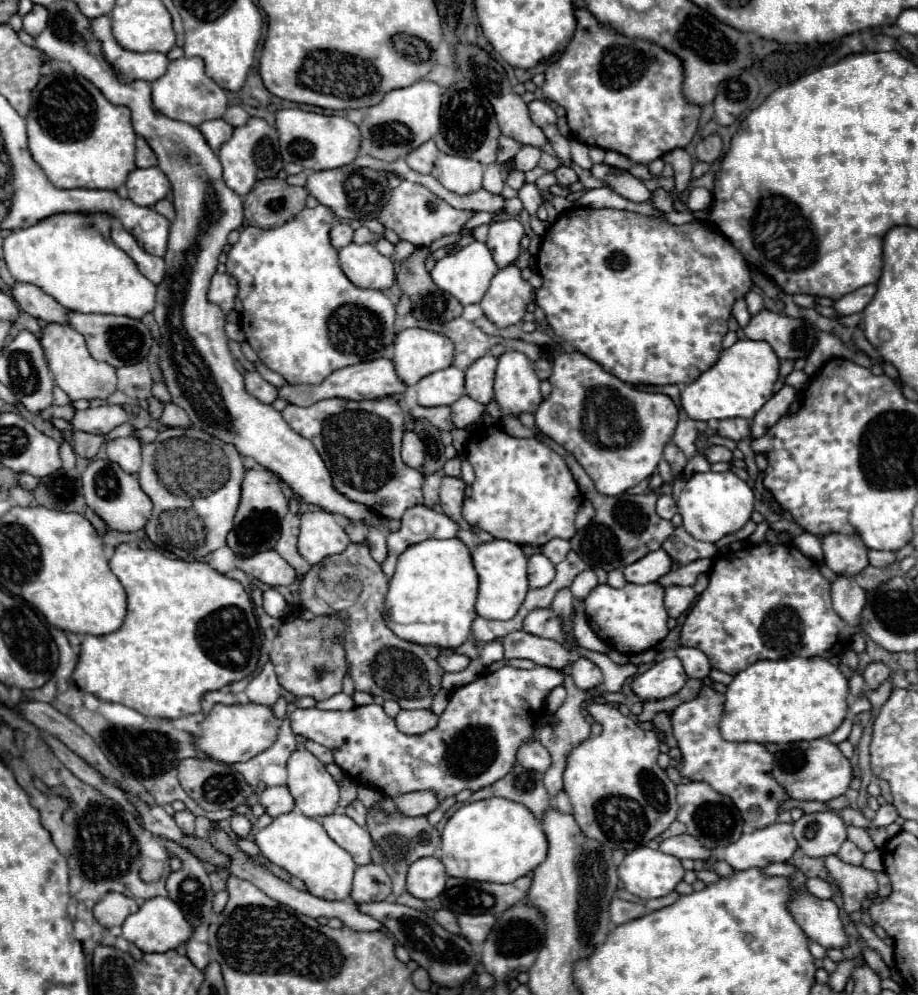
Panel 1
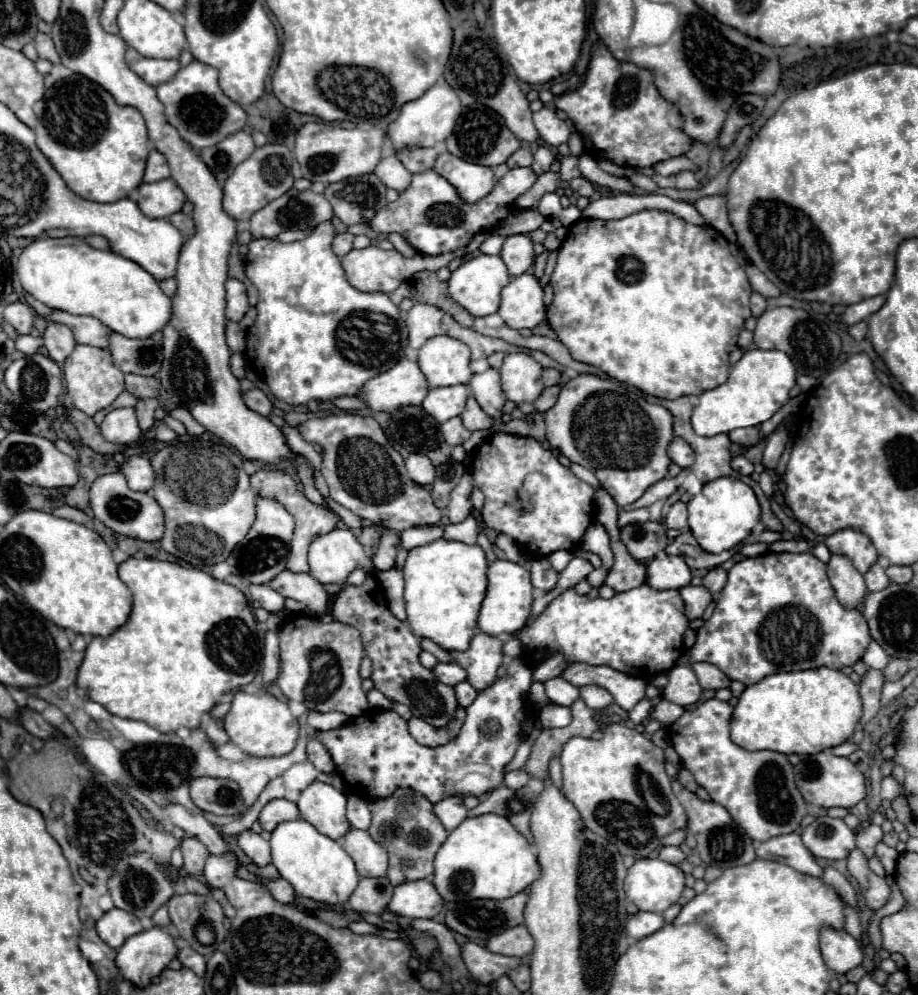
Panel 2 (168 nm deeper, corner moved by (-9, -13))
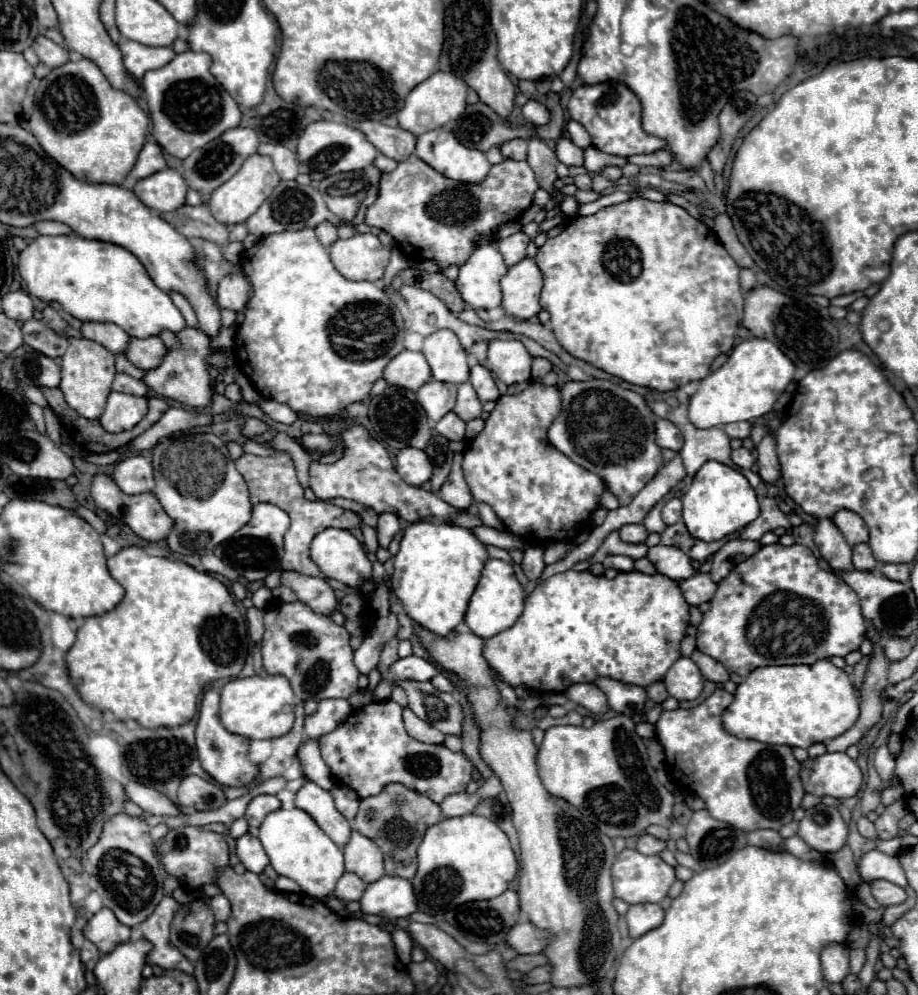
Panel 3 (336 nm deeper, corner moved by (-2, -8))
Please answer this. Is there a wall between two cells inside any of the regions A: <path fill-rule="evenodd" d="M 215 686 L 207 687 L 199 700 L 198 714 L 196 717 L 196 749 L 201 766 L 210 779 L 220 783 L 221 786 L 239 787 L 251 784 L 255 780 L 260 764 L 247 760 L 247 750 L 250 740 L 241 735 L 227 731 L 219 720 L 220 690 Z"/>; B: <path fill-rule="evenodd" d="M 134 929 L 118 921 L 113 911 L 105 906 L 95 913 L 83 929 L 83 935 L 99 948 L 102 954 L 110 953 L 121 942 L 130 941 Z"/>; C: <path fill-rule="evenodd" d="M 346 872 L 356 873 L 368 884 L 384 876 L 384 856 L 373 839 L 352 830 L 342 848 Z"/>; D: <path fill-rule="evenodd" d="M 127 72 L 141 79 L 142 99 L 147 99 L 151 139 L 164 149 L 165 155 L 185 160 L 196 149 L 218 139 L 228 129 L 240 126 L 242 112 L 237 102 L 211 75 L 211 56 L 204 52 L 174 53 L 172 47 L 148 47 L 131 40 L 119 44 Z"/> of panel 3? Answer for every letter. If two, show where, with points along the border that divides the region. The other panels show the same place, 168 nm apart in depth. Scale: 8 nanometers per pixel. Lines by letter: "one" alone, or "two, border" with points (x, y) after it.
A: one
B: one
C: one
D: two, border (176, 54), (159, 68), (149, 70), (141, 80)

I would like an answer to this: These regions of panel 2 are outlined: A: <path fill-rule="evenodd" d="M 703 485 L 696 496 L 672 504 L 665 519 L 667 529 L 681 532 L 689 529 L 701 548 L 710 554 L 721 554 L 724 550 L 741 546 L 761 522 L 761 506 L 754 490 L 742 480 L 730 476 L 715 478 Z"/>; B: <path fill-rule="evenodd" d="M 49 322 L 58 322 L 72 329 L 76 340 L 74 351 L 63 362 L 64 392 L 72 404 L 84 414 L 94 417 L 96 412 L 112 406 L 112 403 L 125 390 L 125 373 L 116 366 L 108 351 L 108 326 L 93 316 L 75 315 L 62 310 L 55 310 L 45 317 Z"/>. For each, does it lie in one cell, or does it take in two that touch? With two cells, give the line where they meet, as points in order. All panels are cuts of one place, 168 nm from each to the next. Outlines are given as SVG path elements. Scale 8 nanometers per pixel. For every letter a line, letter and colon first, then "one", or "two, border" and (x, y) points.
A: two, border (686, 500), (687, 525), (689, 528)
B: two, border (77, 344), (84, 343), (106, 349)

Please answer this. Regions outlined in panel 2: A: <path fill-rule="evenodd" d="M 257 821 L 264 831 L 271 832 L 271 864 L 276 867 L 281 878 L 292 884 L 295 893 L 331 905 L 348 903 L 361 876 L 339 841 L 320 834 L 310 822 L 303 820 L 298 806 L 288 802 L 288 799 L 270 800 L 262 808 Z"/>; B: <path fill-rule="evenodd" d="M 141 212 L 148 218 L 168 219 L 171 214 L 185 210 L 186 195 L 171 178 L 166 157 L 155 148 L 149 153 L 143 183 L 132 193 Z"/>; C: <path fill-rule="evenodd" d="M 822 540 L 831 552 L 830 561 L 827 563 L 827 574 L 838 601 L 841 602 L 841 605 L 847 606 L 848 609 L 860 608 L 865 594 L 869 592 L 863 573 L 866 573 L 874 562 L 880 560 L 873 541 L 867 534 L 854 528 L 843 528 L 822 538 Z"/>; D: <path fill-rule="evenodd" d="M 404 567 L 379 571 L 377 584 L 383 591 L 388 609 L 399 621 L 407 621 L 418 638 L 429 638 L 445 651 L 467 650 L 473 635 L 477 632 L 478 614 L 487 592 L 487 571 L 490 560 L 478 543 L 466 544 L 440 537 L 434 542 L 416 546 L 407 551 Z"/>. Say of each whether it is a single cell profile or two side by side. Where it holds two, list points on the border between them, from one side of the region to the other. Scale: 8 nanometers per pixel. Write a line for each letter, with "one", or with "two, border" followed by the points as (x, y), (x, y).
A: two, border (300, 818), (282, 821), (271, 833)
B: two, border (170, 177), (156, 181), (143, 183)
C: two, border (831, 554), (845, 555), (862, 573)
D: two, border (402, 571), (404, 585), (402, 596), (407, 620)

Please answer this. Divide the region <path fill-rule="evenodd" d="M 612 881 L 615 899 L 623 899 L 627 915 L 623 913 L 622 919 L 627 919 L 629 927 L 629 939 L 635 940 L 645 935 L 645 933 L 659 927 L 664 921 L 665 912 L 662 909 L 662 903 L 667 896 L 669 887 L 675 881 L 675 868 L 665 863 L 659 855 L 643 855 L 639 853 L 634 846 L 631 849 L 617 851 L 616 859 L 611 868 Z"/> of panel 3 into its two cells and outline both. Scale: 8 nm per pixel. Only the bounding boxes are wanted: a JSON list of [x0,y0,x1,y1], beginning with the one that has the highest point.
[[611,846,675,906],[622,903,665,940]]

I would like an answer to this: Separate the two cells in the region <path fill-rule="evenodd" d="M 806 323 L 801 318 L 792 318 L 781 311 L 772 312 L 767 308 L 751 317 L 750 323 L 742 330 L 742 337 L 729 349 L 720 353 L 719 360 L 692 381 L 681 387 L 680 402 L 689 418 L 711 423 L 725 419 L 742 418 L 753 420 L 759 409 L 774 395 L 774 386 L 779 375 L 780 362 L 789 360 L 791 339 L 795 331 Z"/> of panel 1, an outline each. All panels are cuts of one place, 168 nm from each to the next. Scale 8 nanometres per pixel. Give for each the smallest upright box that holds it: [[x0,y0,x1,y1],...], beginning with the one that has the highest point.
[[742,308,806,362],[680,337,780,423]]

